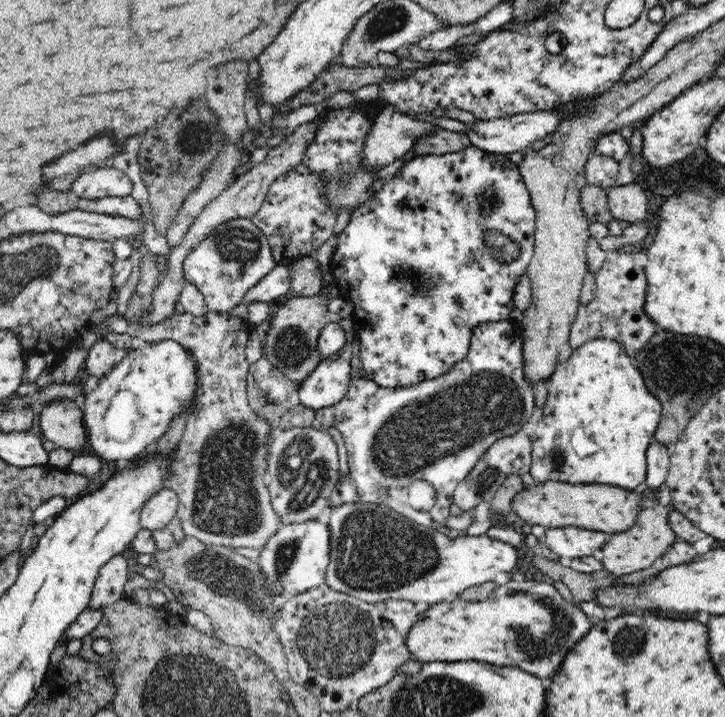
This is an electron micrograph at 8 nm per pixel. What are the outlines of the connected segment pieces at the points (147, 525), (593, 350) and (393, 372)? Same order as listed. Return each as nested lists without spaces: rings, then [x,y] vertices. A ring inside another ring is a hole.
[[[168,488],[160,490],[142,508],[140,516],[142,528],[150,531],[165,528],[177,515],[178,507],[179,498],[176,492]]]
[[[594,339],[574,349],[571,356],[557,363],[549,381],[545,383],[548,392],[546,406],[543,406],[542,417],[538,420],[534,435],[531,437],[531,467],[529,473],[539,483],[546,481],[570,482],[572,484],[590,484],[590,482],[604,482],[604,484],[616,484],[626,490],[634,490],[643,480],[646,474],[646,448],[650,444],[650,438],[654,436],[658,422],[660,422],[660,402],[646,390],[646,384],[640,376],[640,372],[632,366],[632,357],[625,351],[620,343],[610,339]]]
[[[474,146],[442,155],[421,155],[405,162],[392,178],[388,178],[377,191],[351,214],[349,223],[338,234],[337,248],[328,265],[333,282],[339,290],[339,296],[352,300],[353,313],[350,316],[356,324],[357,336],[362,364],[366,378],[377,382],[380,386],[395,389],[401,386],[418,384],[426,379],[436,378],[447,373],[458,361],[461,361],[470,348],[472,328],[485,322],[509,320],[509,314],[515,309],[514,290],[520,276],[527,274],[528,264],[535,254],[535,208],[522,181],[517,164],[500,154],[486,153]],[[497,230],[505,238],[509,238],[518,246],[518,258],[512,262],[501,262],[495,256],[495,250],[484,239],[486,234]]]

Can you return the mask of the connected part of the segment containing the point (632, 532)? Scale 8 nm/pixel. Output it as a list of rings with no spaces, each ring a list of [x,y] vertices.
[[[658,503],[653,508],[640,510],[636,524],[621,533],[614,533],[598,550],[598,556],[604,568],[616,577],[630,574],[635,570],[648,568],[656,558],[660,558],[666,549],[676,540],[677,536],[668,524],[668,510]]]

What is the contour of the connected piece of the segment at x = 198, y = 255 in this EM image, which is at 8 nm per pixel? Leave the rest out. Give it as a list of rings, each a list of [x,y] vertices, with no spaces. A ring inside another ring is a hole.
[[[235,218],[214,227],[197,245],[188,252],[182,262],[183,279],[193,284],[202,294],[208,310],[212,312],[230,313],[236,306],[244,303],[244,296],[261,278],[264,278],[274,265],[272,249],[266,235],[250,218]]]

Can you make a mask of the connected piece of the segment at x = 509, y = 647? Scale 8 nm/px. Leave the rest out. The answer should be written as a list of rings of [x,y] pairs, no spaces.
[[[536,580],[509,581],[504,585],[498,585],[491,596],[482,602],[465,600],[458,596],[430,606],[422,612],[418,622],[410,626],[403,644],[406,645],[410,661],[476,661],[494,666],[512,666],[541,679],[552,678],[556,668],[564,660],[564,654],[584,634],[588,634],[590,628],[592,624],[588,616],[584,615],[574,602],[566,602],[553,585]]]

